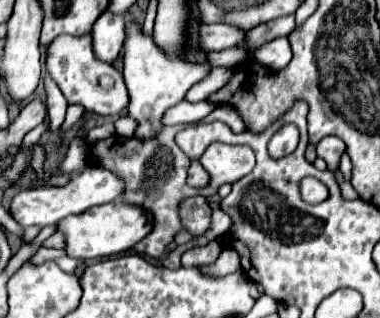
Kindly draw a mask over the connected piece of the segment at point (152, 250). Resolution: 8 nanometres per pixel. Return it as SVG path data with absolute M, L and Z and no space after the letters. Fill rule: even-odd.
M165 126L163 132L147 142L135 140L135 138L121 138L113 136L109 140L101 140L91 148L93 162L103 164L105 168L117 172L127 182L123 200L129 204L139 204L145 210L153 214L153 232L143 238L139 244L135 244L135 252L151 258L163 258L169 244L175 242L175 236L185 230L179 218L179 206L181 200L189 196L213 196L217 194L219 186L207 186L205 190L191 188L187 184L187 170L189 170L189 158L181 148L175 144L175 134L181 130L181 126Z

